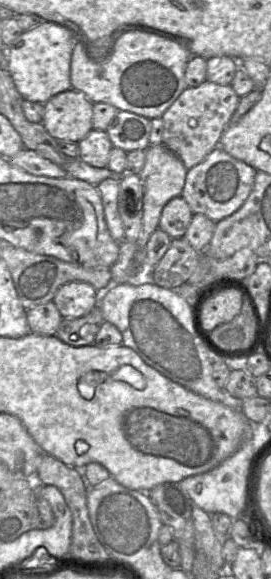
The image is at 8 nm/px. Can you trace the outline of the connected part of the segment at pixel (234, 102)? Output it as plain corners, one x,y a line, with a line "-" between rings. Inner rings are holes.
205,80
197,87
186,87
161,116
162,145
175,154
186,169
199,164
215,147
239,104
240,97
231,85
219,85

